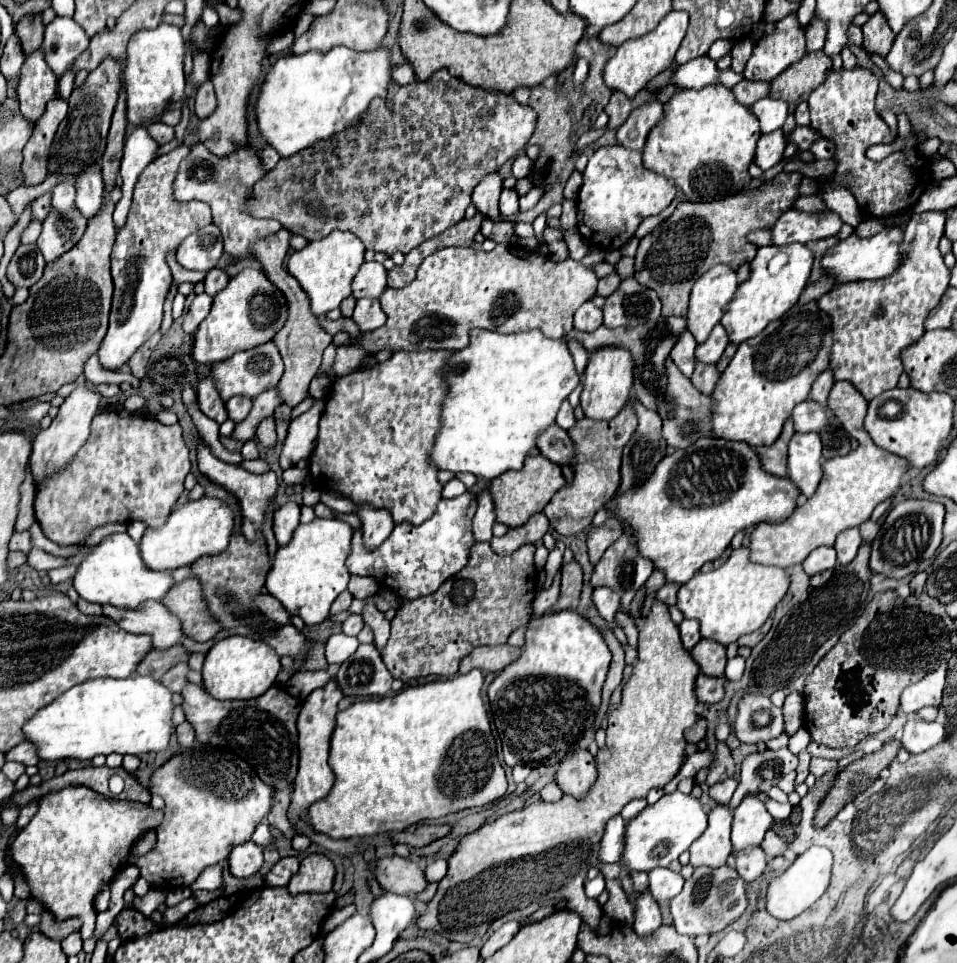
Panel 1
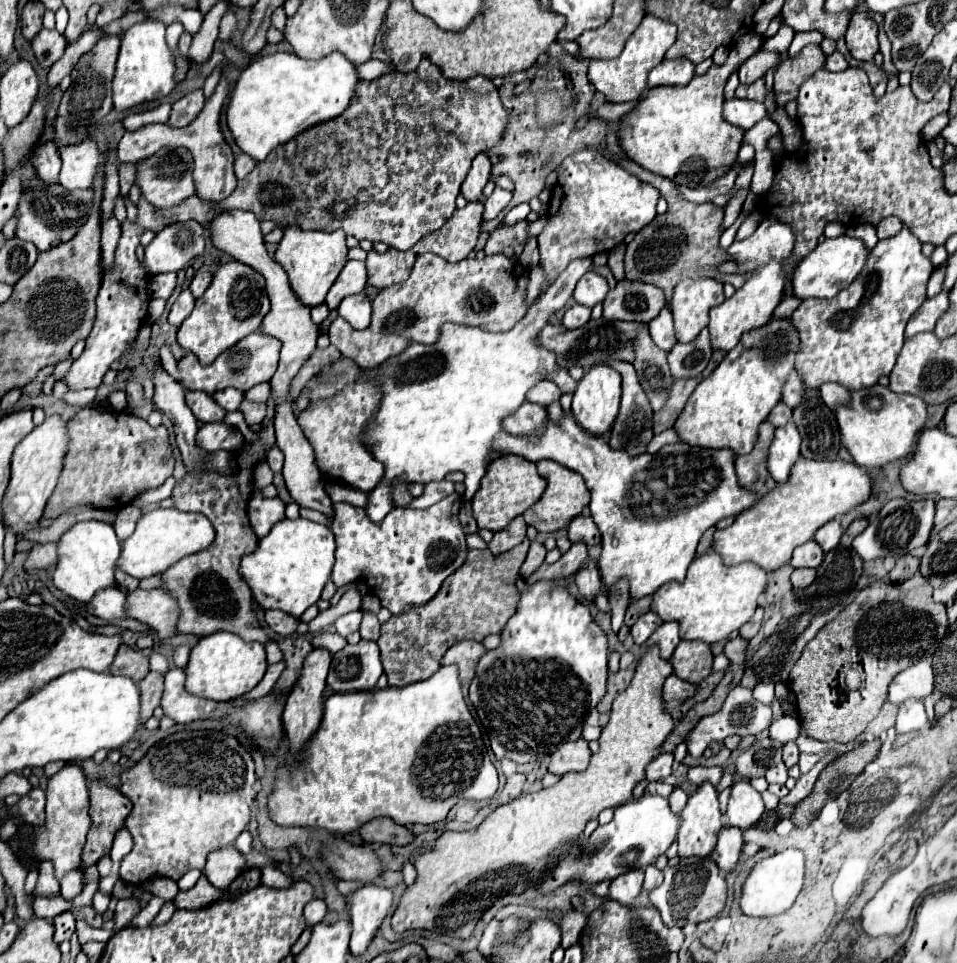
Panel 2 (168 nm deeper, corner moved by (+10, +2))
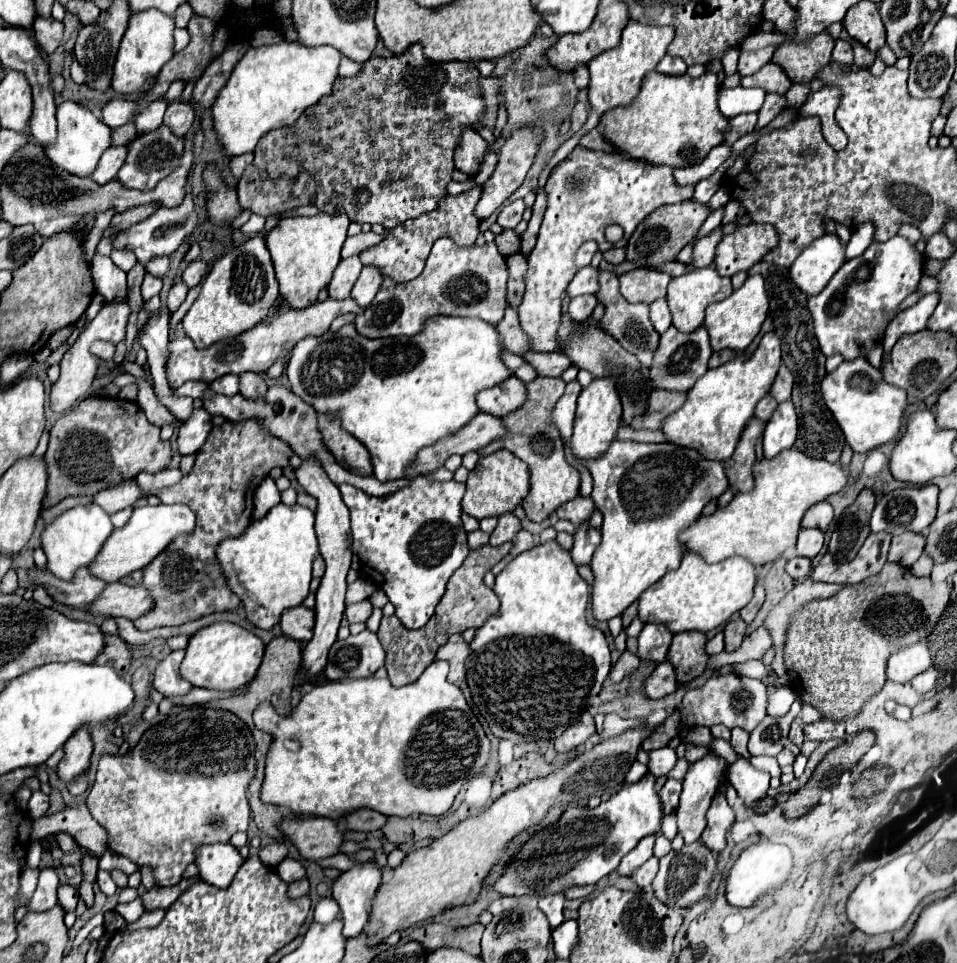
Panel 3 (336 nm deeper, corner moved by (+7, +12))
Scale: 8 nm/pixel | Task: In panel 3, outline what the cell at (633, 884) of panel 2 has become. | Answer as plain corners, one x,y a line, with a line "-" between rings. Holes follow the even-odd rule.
655,834
651,836
645,836
625,858
623,858
623,864
619,864
617,872
621,876
629,876
635,868
639,868
641,864
645,864
651,856
653,856
653,844
655,844

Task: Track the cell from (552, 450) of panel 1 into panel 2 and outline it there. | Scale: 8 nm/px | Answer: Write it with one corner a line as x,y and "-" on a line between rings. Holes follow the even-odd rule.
524,402
524,406
516,410
516,414
508,418
508,422
504,422
504,430
516,438
530,438
544,432
546,424
548,424
546,408
532,402

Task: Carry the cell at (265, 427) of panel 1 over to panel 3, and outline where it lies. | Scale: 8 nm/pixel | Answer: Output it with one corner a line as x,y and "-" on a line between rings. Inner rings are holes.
243,372
239,374
239,392
245,396
245,398
259,398
259,396
265,396
267,392
267,382
261,374
255,374
255,372

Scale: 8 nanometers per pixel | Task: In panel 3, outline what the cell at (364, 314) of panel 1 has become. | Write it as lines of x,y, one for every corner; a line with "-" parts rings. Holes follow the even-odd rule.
363,266
363,272
351,290
351,298
355,298
357,304
361,304
363,308
369,306
377,294
377,290
381,288
381,282
383,282
383,274
379,268

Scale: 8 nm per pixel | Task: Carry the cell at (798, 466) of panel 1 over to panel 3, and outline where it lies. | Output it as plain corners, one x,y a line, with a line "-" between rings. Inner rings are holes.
781,402
771,420
763,430
763,454
765,458
777,456
781,450
787,450
797,440
797,414
793,402

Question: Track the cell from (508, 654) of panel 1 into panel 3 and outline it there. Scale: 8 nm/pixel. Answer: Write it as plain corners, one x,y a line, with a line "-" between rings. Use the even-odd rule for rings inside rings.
461,634
451,636
451,640
437,650
437,660
447,660
451,666
449,676
447,676
449,682
459,682
465,678
467,656
469,656
469,644
463,642

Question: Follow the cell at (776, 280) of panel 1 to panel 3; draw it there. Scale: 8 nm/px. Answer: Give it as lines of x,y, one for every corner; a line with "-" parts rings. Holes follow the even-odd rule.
759,274
749,276
747,282
739,290
735,290
729,298
715,302
707,308
703,326
709,332
711,348
715,352
725,350
725,348
735,350
735,352
743,352
753,342
753,338
759,334
761,324
767,318
767,312
769,312
769,298
767,298
767,292
765,292
765,280

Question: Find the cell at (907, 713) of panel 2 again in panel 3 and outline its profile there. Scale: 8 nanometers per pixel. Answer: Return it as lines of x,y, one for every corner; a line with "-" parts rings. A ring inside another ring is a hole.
931,666
927,672
921,672
917,678
913,678
911,680
911,686
923,696
931,688
935,688
935,680
937,680
937,670

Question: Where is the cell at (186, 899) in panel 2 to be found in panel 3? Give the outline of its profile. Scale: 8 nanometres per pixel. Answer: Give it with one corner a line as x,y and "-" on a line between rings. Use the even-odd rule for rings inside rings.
181,880
179,884
175,884
175,886
171,886
171,888
151,888
151,890
147,890
147,892
141,896
145,910
147,910
147,912
157,910
157,908
167,910
167,908
179,898
179,894
183,894
183,892
191,886
191,882
195,882
195,880

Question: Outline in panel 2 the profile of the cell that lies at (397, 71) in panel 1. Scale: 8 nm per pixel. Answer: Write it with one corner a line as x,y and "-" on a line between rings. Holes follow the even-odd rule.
368,60
362,66
358,66
356,70
358,70
360,80
374,80
374,78
380,78
380,74
384,76
384,74
392,72
392,66
382,60

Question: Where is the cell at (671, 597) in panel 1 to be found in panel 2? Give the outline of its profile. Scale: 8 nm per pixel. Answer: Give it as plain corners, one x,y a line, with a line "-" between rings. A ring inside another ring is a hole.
642,596
642,598
638,598
638,600
632,600
630,606
628,606
624,624
626,624
626,626
632,626
642,614
650,612
650,608
652,608
652,596

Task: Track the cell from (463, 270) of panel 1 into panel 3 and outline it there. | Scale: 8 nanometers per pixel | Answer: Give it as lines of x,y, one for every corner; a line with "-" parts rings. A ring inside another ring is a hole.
439,238
427,258
425,270
411,282
397,284
393,288
381,288
365,308
361,316
355,318
357,332
367,338
385,336
415,336
425,320
445,314
445,316
471,316
481,318
489,324
497,324
507,308
507,264
499,254
495,242
457,246
451,238

